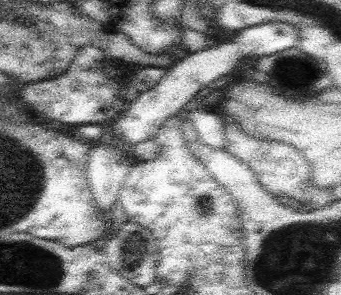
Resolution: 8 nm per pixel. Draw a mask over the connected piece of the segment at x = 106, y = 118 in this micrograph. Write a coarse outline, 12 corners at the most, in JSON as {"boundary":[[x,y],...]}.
{"boundary":[[82,46],[63,74],[25,83],[53,122],[107,124],[123,111],[105,52]]}

